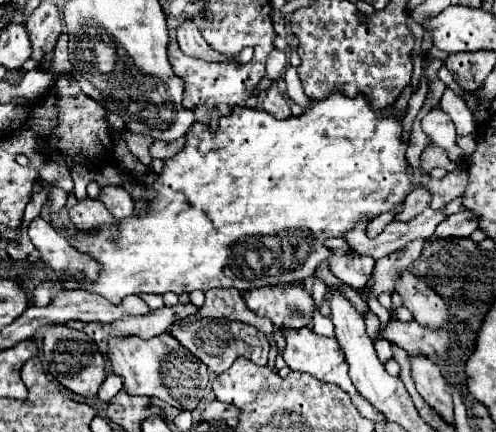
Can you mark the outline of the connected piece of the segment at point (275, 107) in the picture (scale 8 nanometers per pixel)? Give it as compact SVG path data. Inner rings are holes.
M273 83L271 89L267 91L267 95L265 95L265 99L263 99L263 109L265 109L267 113L271 113L273 117L277 117L277 119L285 119L285 117L289 117L291 109L289 109L287 101L279 95L279 91L277 91L277 83Z

